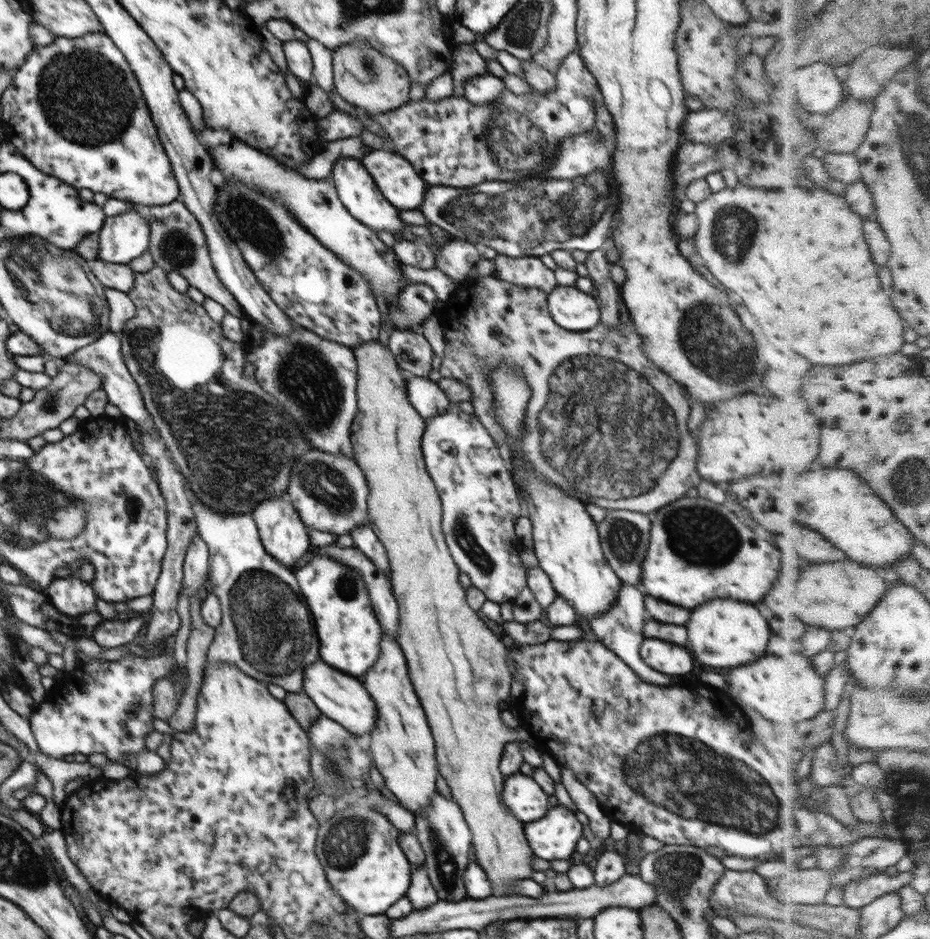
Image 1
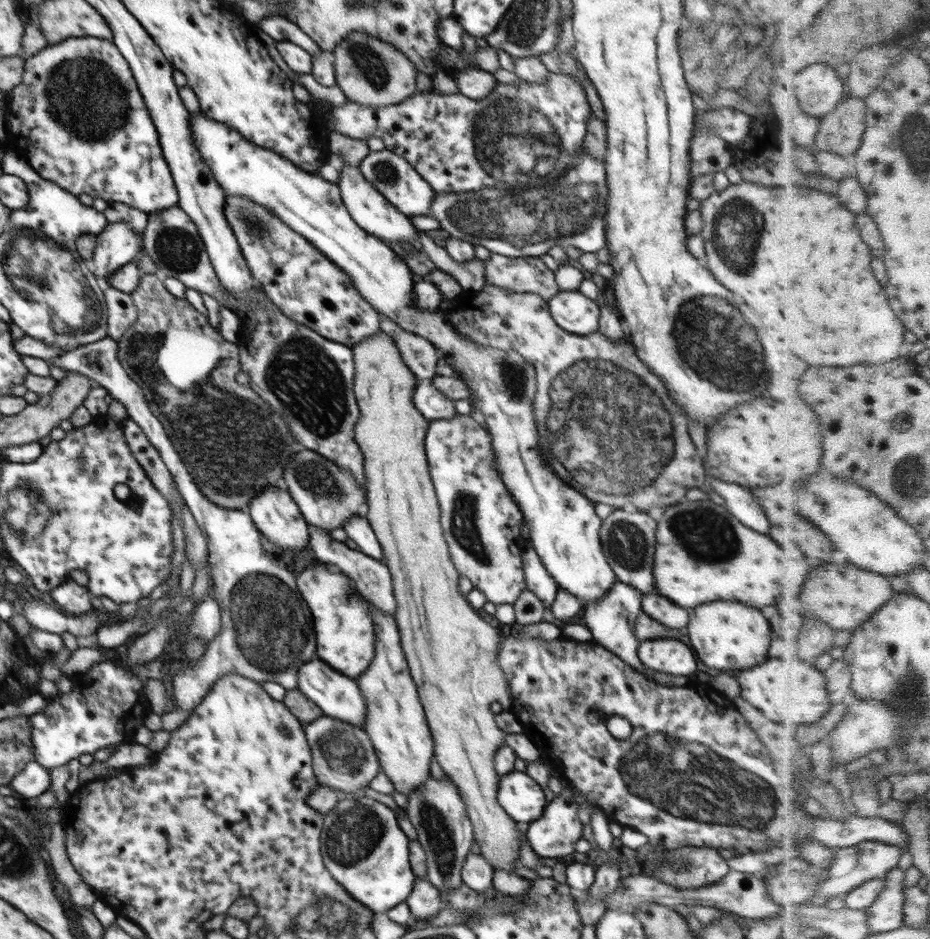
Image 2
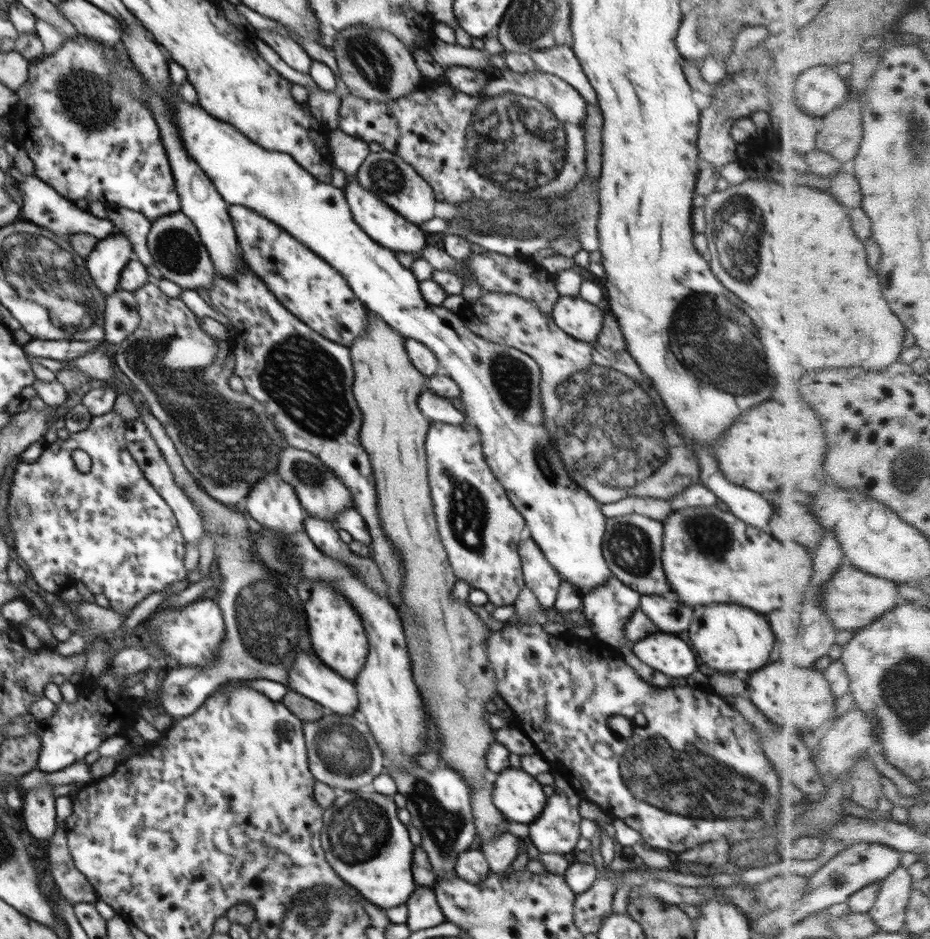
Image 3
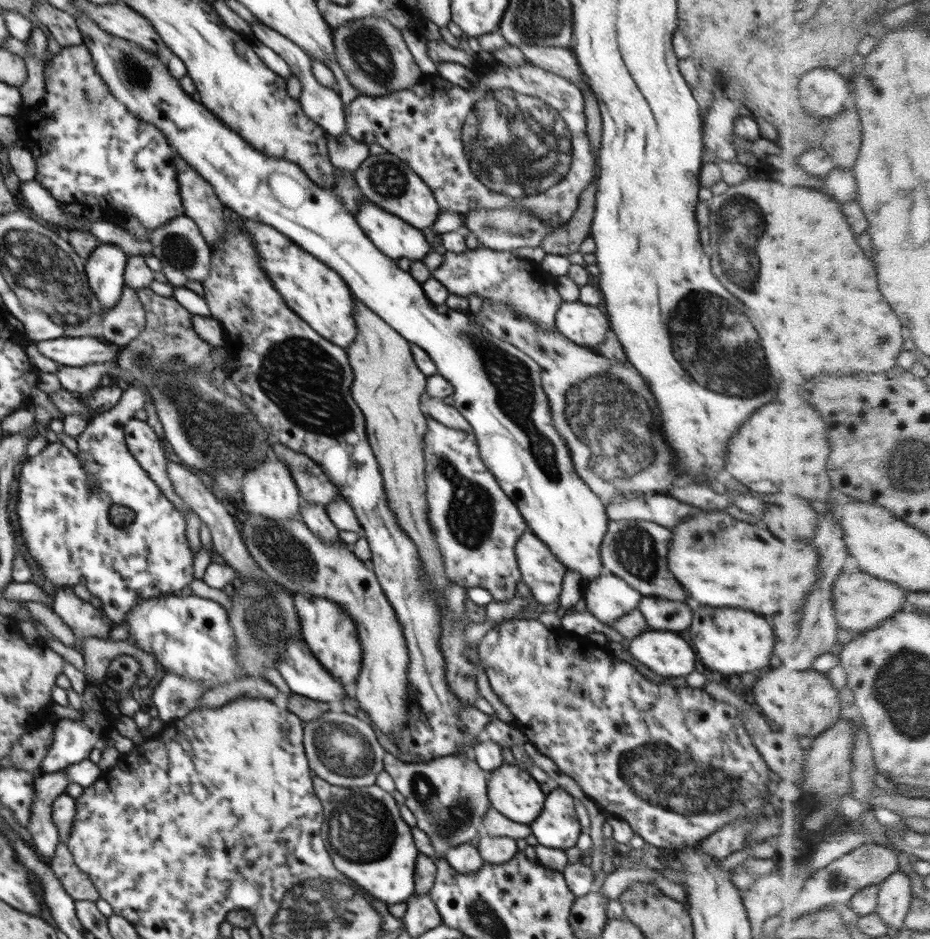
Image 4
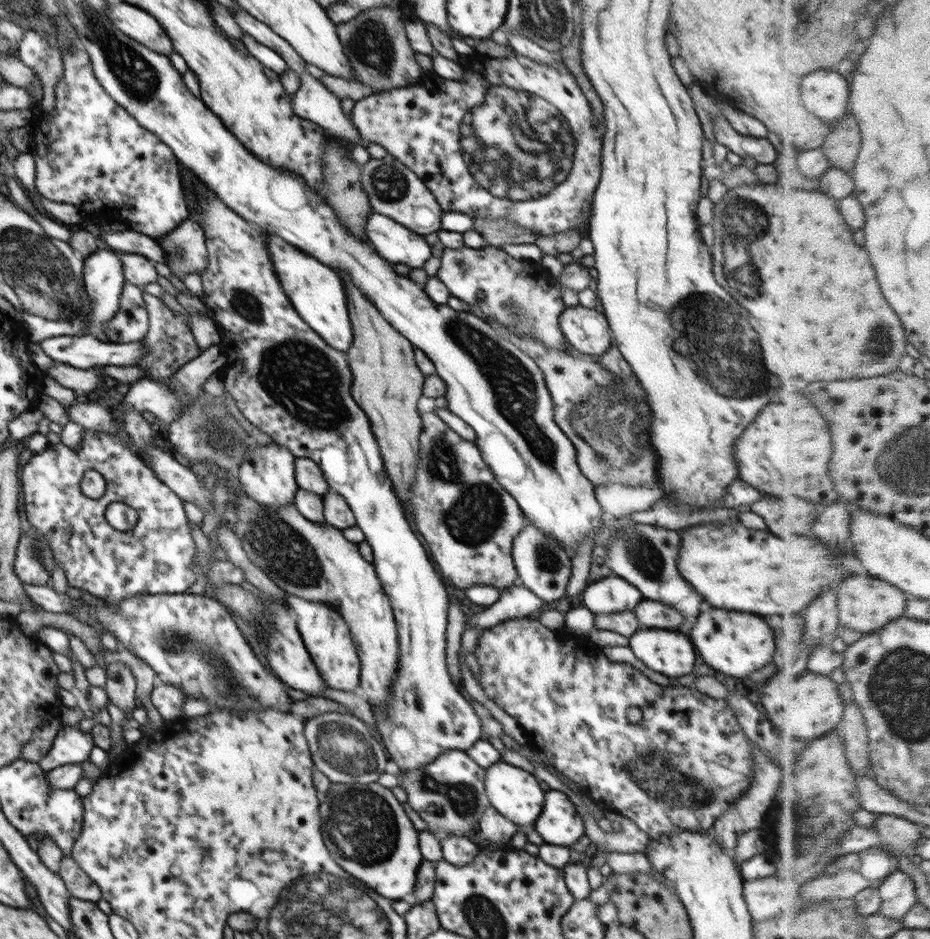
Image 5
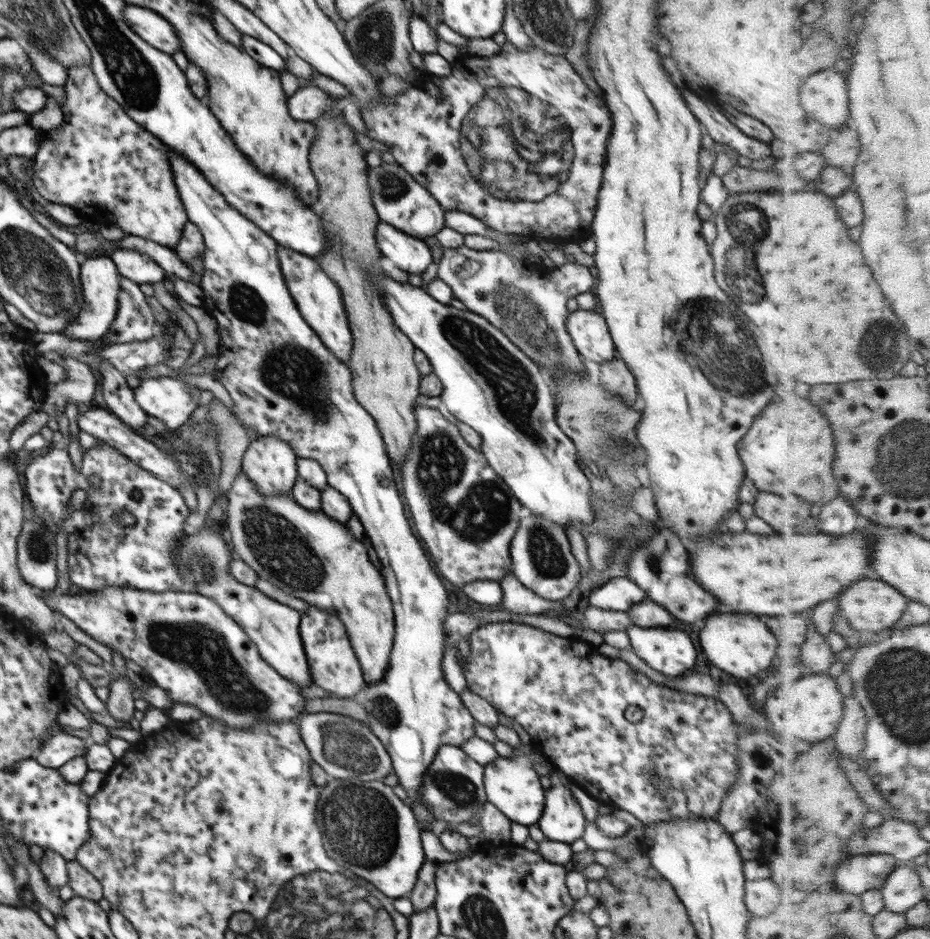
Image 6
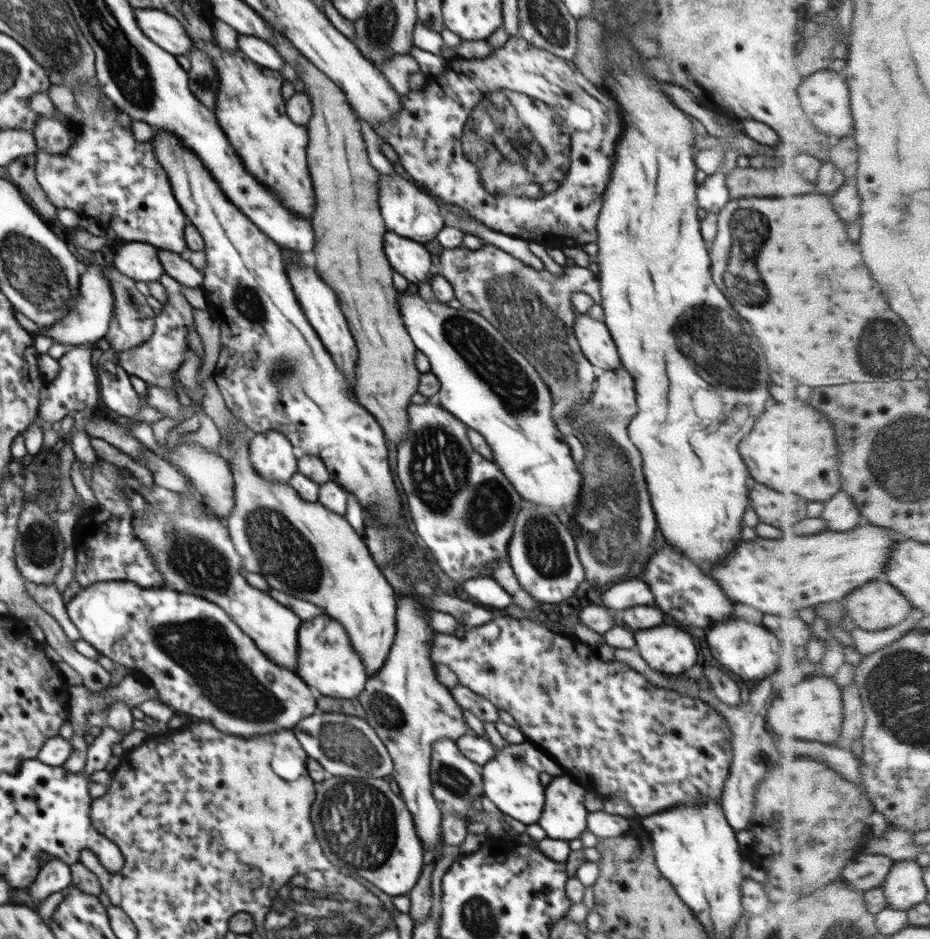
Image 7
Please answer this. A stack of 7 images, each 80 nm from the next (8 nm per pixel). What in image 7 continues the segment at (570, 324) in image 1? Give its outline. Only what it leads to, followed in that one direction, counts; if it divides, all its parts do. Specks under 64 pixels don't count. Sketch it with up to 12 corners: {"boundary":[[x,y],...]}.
{"boundary":[[576,313],[584,356],[605,371],[621,367],[604,322]]}

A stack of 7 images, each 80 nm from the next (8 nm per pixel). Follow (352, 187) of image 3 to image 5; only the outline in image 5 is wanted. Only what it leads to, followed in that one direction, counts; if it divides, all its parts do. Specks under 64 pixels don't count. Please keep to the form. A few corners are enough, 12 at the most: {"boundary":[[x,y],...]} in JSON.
{"boundary":[[374,210],[366,236],[393,264],[420,268],[425,236]]}

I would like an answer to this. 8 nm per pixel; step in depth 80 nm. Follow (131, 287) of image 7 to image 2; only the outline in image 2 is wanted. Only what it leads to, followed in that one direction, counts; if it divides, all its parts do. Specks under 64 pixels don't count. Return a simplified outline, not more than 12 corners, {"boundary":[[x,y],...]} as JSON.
{"boundary":[[109,287],[107,336],[118,341],[137,318],[131,293]]}

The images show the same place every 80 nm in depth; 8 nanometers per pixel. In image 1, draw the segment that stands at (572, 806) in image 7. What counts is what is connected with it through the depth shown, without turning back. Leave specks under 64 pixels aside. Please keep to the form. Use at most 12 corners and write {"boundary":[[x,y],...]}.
{"boundary":[[567,805],[525,823],[533,854],[571,860],[582,824]]}

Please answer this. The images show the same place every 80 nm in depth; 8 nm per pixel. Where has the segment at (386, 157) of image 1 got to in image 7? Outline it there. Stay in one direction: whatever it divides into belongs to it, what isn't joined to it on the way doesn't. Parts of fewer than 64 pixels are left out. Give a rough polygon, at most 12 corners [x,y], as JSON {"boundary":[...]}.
{"boundary":[[380,174],[378,206],[388,231],[422,245],[445,225],[435,198]]}

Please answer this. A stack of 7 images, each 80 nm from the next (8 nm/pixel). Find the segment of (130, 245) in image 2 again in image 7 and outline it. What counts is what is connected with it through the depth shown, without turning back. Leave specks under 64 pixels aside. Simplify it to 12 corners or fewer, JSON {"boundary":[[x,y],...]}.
{"boundary":[[106,266],[79,278],[69,317],[38,334],[58,344],[105,339],[114,301]]}

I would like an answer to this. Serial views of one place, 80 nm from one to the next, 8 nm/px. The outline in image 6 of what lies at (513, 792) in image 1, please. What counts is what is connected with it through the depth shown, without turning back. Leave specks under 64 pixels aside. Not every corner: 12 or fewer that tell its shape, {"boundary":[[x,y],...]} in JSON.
{"boundary":[[533,745],[530,755],[485,764],[488,802],[518,824],[537,824],[545,790],[534,762],[556,768]]}

